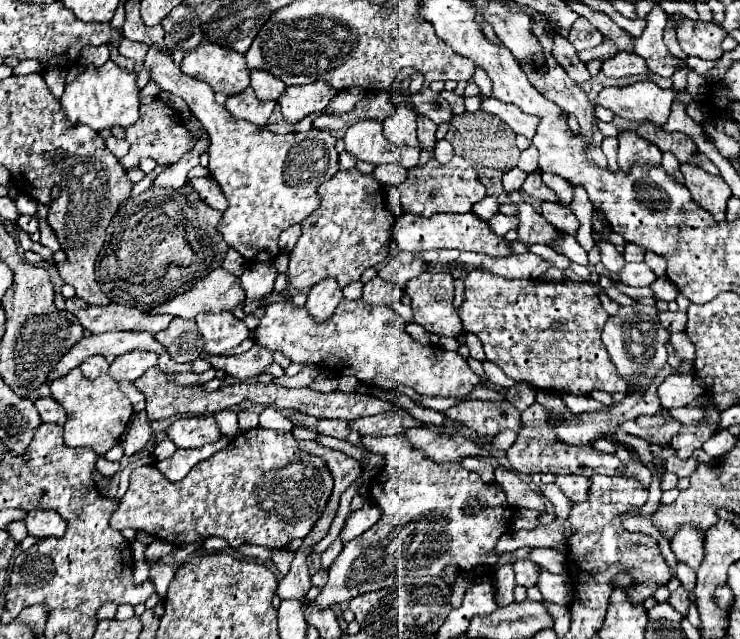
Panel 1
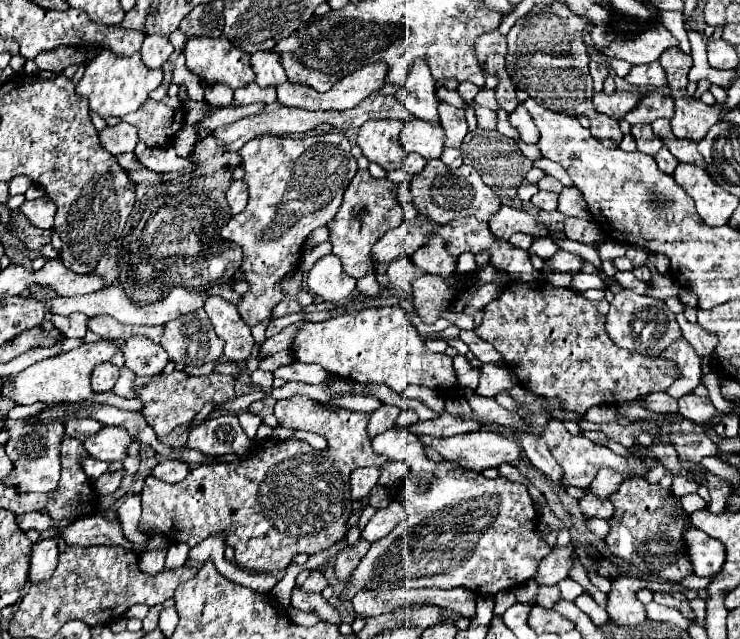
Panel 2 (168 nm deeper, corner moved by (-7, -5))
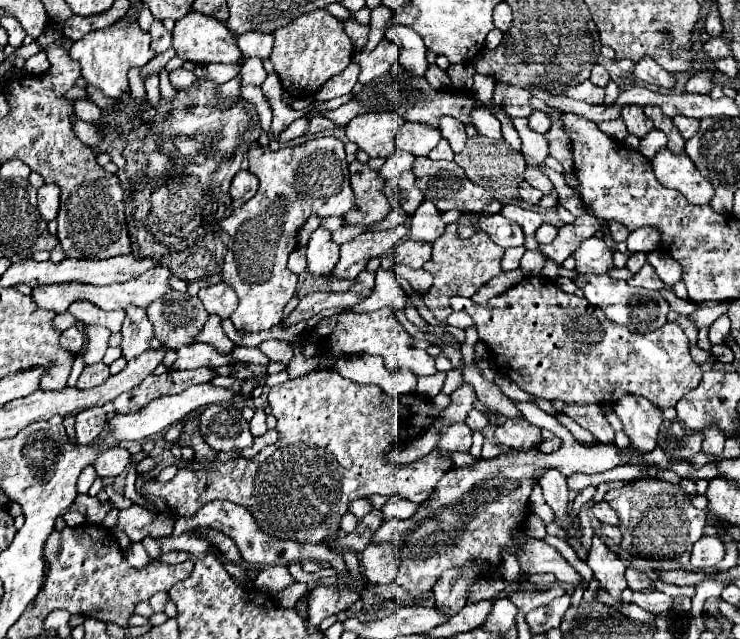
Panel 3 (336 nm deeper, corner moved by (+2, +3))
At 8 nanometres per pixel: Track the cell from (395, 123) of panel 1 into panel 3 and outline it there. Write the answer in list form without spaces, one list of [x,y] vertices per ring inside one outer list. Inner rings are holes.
[[[404,122],[396,134],[396,148],[406,150],[414,156],[428,156],[428,152],[438,144],[440,138],[440,130],[428,128],[424,124]]]

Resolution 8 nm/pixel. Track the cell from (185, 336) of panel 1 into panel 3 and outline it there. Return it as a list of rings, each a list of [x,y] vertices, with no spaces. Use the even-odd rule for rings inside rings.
[[[170,290],[166,298],[152,302],[146,312],[156,338],[170,350],[180,344],[194,344],[194,336],[208,320],[208,312],[198,296],[176,290]]]

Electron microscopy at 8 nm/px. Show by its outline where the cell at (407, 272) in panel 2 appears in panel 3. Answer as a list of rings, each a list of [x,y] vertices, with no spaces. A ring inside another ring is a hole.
[[[404,240],[396,246],[396,262],[406,264],[412,268],[420,268],[424,262],[432,258],[432,244],[430,242],[414,242]]]

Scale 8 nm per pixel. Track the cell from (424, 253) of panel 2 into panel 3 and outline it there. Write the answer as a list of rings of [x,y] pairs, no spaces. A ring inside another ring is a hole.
[[[424,200],[410,220],[410,238],[420,242],[436,242],[440,234],[444,234],[444,226],[446,226],[440,214],[442,212],[434,206],[434,202]]]

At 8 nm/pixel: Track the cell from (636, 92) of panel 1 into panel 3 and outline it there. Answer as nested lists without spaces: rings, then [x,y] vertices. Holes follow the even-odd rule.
[[[590,80],[576,84],[576,86],[570,86],[566,90],[566,96],[574,98],[574,100],[586,100],[590,104],[602,104],[604,102],[604,90],[594,86]]]

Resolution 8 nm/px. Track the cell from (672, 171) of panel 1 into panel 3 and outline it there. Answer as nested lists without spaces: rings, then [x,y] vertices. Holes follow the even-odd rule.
[[[652,130],[650,134],[646,134],[644,138],[640,138],[640,148],[638,152],[646,158],[652,158],[662,146],[666,146],[666,134],[662,134],[660,130]]]

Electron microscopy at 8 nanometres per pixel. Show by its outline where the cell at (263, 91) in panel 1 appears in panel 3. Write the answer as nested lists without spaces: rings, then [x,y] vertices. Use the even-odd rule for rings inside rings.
[[[250,30],[246,34],[238,36],[238,46],[242,50],[242,54],[246,54],[248,58],[262,58],[266,60],[272,52],[272,44],[274,44],[274,36],[260,32],[260,30]]]

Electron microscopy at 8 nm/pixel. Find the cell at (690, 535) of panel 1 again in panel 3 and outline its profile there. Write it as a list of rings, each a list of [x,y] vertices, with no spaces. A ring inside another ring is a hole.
[[[702,536],[692,548],[692,566],[708,568],[716,566],[724,558],[724,544],[716,536]]]

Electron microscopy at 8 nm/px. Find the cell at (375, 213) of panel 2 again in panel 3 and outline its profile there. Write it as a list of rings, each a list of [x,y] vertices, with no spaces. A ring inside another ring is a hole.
[[[354,160],[350,164],[350,182],[356,194],[356,208],[344,216],[346,224],[376,224],[390,212],[388,200],[384,198],[384,178],[378,170]]]

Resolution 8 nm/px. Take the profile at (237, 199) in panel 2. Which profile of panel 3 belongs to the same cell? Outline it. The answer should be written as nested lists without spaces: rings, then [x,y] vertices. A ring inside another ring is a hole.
[[[240,170],[230,186],[230,196],[232,196],[232,206],[240,208],[244,206],[254,194],[258,192],[258,178],[250,174],[250,170]]]

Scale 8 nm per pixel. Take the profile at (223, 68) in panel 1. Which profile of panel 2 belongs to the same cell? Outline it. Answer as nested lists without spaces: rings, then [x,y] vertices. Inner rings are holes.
[[[189,38],[183,54],[187,58],[187,68],[207,84],[227,84],[231,90],[237,90],[255,82],[255,72],[249,62],[251,56],[225,38]]]

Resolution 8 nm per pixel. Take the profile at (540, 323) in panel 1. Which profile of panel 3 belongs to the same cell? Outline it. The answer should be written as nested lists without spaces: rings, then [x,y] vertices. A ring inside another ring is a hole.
[[[526,276],[524,282],[516,284],[498,298],[486,304],[476,304],[470,298],[454,296],[450,300],[454,310],[468,312],[478,328],[478,336],[492,350],[500,364],[500,374],[512,378],[524,392],[546,400],[562,402],[618,402],[626,394],[638,394],[648,398],[660,408],[676,406],[676,402],[696,388],[702,380],[700,364],[690,356],[690,342],[676,322],[666,322],[662,328],[648,334],[634,334],[626,326],[610,322],[602,314],[602,322],[596,320],[592,306],[580,306],[576,296],[564,294],[554,282],[542,276]]]

